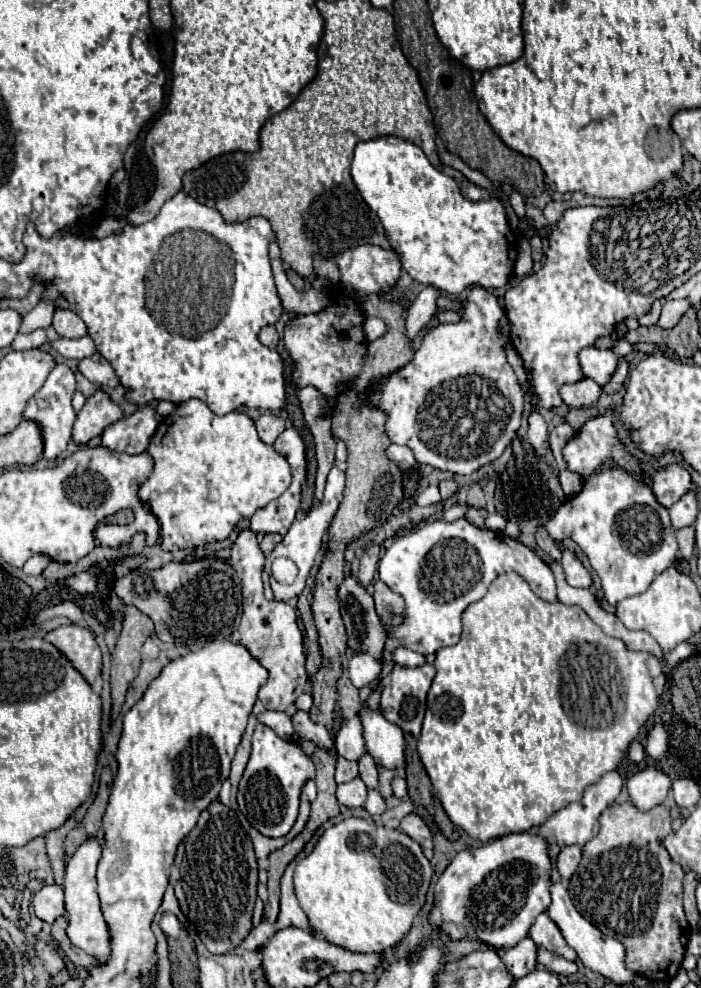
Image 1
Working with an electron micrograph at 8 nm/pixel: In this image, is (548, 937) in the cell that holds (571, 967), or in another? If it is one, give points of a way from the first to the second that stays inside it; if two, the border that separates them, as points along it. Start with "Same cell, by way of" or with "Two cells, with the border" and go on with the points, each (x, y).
Two cells, with the border (536, 947), (546, 948), (551, 952), (555, 952), (555, 954), (558, 954), (559, 956), (563, 956), (563, 958), (566, 958), (567, 960), (576, 961)

